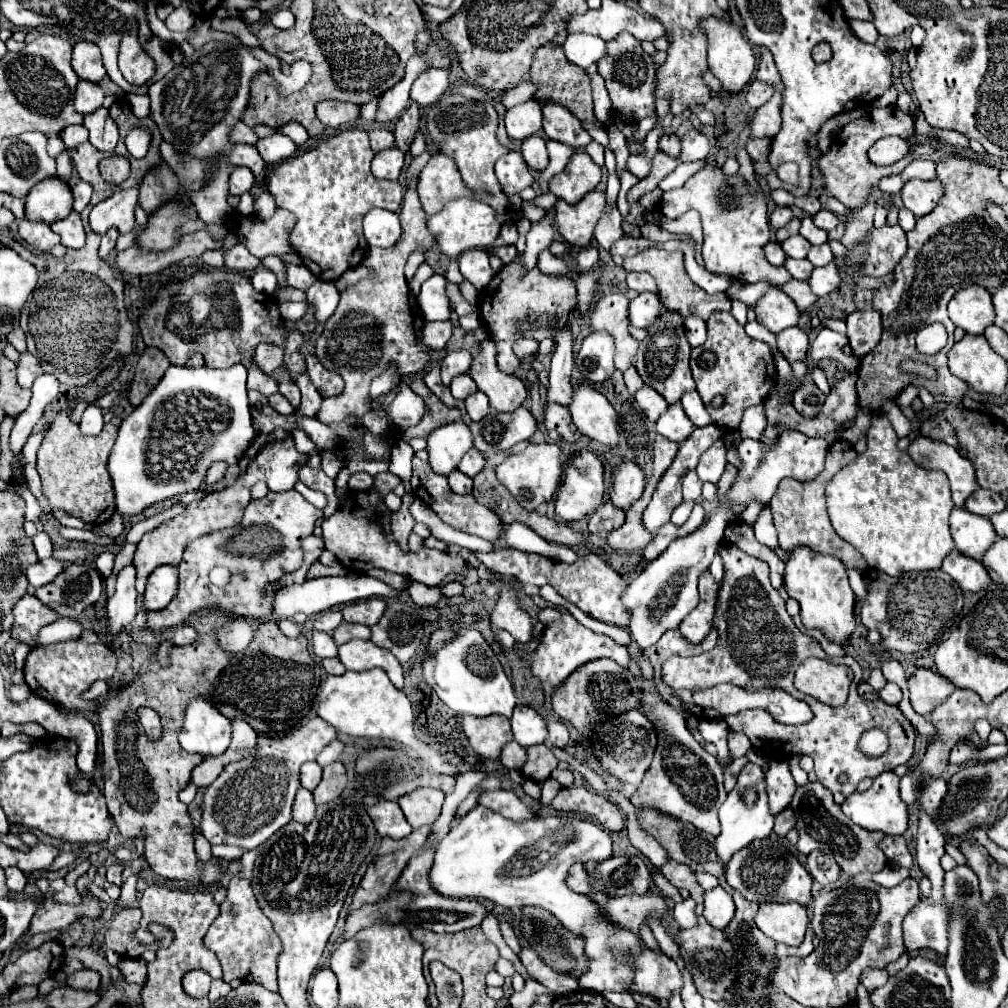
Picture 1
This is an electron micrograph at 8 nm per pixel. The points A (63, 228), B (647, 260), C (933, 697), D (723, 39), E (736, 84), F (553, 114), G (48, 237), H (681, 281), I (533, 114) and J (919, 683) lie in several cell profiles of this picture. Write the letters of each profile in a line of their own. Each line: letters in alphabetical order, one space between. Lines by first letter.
A
B H
C J
D E
F
G
I

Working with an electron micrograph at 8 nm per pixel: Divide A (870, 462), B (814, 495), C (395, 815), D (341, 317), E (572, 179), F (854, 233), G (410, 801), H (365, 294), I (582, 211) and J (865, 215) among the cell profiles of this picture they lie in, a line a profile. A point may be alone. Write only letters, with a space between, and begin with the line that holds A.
A
B
C
D H
E
F J
G
I

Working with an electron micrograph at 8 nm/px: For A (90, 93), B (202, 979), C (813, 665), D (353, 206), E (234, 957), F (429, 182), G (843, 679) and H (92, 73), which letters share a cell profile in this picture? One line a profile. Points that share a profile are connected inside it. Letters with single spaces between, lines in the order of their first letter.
A
B
C G
D
E
F
H

